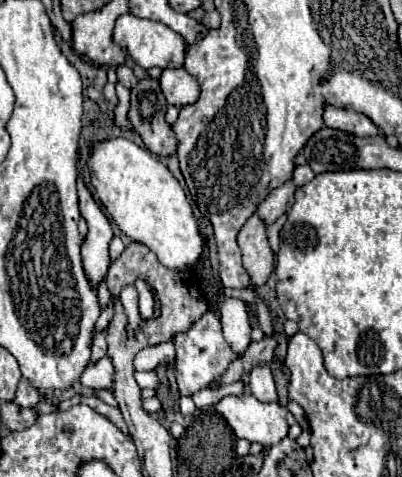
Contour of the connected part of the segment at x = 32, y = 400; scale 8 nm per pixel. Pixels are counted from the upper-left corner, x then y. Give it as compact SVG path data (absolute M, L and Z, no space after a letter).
M22 378L20 384L18 384L18 392L16 392L14 402L16 402L18 406L22 406L22 408L28 408L28 406L38 404L38 402L40 402L40 396L38 396L38 392L30 386L30 382Z

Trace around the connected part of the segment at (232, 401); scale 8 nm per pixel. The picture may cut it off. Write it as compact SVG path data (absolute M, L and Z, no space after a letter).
M250 392L222 398L216 404L216 410L228 420L236 438L258 442L264 448L274 446L288 432L288 410L278 402L260 402Z

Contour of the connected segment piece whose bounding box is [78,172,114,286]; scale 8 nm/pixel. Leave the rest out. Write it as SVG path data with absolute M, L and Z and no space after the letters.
M78 172L78 198L80 198L80 212L82 218L88 222L88 234L82 246L82 262L88 280L98 286L100 280L106 276L110 266L108 244L112 240L112 226L100 204L94 200L90 190L84 184L82 172Z

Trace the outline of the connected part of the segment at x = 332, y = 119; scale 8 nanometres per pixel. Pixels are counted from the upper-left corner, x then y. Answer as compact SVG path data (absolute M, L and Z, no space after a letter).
M324 104L322 118L324 118L324 124L328 128L344 130L344 132L350 132L356 136L376 136L378 134L378 128L364 114L344 110L344 108L336 108L332 104Z

